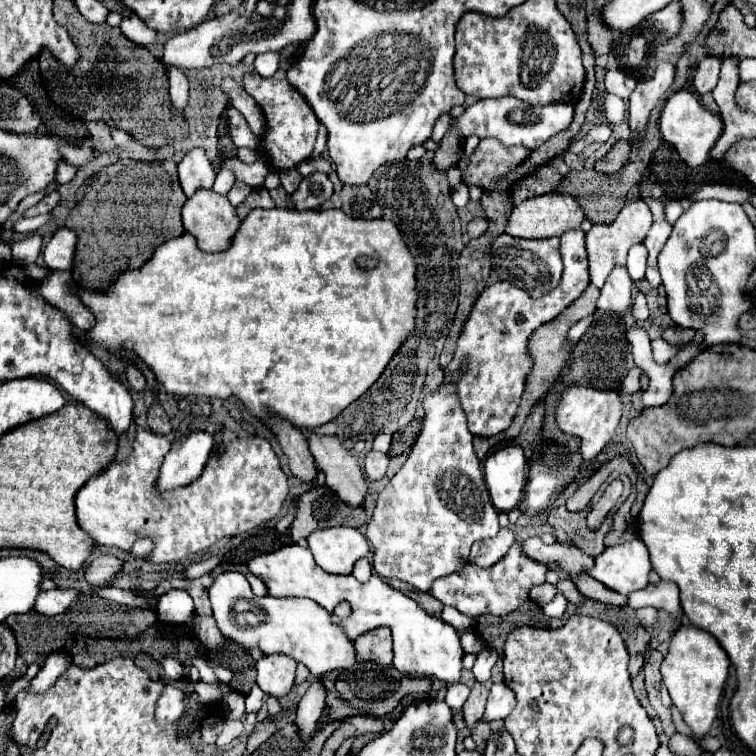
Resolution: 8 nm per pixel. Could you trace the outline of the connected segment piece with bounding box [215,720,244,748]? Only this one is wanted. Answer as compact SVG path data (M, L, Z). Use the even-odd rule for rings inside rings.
M240 720L224 722L222 732L218 736L215 745L218 748L225 748L234 739L239 737L243 730L244 726Z

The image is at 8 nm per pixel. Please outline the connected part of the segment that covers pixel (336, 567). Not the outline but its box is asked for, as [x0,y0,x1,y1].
[308,526,370,574]

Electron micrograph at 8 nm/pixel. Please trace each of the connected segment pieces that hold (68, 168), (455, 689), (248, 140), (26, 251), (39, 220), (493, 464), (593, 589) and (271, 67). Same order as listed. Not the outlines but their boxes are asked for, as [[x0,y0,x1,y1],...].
[[56,162,76,184],[444,682,470,710],[228,106,258,146],[12,234,42,266],[13,213,52,233],[484,446,526,512],[576,574,626,606],[254,52,280,78]]

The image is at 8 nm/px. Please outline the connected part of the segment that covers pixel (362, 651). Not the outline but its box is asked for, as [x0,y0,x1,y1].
[354,628,393,668]

